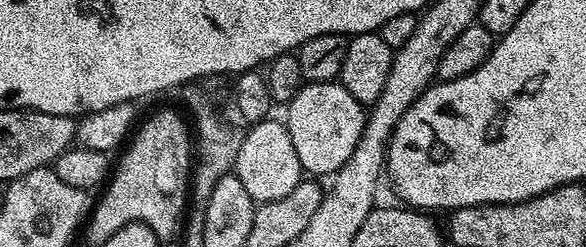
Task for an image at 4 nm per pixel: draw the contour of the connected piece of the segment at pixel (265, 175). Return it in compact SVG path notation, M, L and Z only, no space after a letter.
M268 117L259 123L250 124L241 141L233 173L241 185L245 185L249 197L256 205L277 201L297 189L305 172L301 161L297 161L297 149L293 149L293 137L289 137L286 122L279 120L278 123L275 117Z

